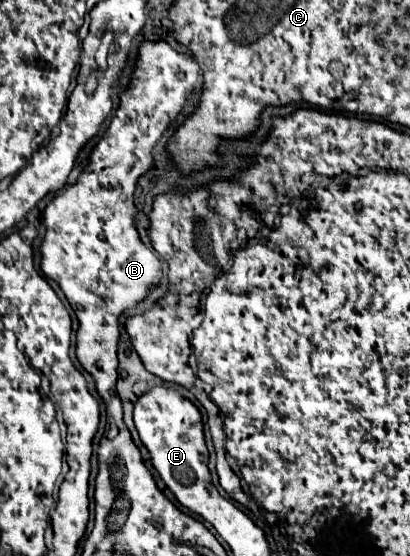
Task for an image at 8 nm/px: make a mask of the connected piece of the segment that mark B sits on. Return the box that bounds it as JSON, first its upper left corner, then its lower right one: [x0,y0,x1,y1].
[40,41,200,381]

